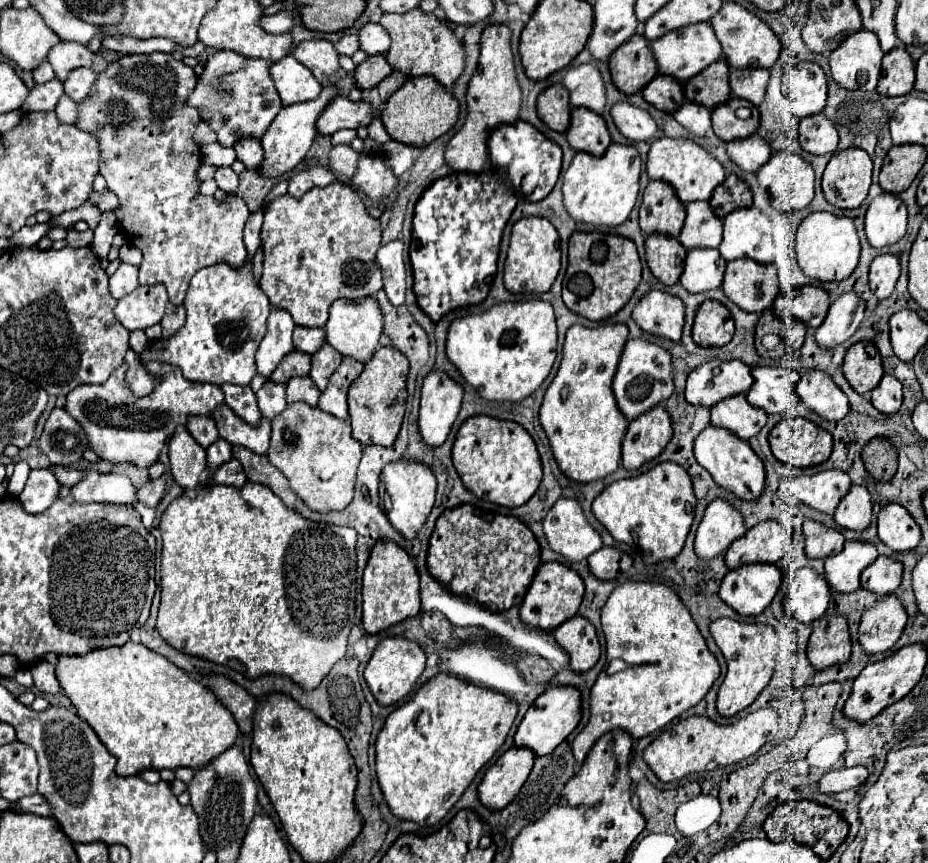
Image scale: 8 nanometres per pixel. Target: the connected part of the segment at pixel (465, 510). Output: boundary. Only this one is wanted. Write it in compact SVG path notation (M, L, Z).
M471 504L445 510L429 540L427 566L431 576L453 594L473 598L493 612L505 612L523 602L539 564L537 538L519 518L491 514Z

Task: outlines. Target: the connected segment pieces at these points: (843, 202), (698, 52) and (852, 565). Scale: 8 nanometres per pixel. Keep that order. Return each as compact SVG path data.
M861 148L833 154L823 172L823 194L837 208L857 208L871 186L873 162Z
M699 22L693 26L683 26L681 30L671 30L669 34L663 34L661 38L657 38L657 42L651 42L651 48L653 48L655 60L657 60L659 72L673 76L681 82L693 78L703 68L707 68L717 58L721 58L721 44L717 42L709 22Z
M847 540L845 548L825 560L827 582L843 594L855 592L859 588L859 576L867 564L877 558L877 548L871 542Z

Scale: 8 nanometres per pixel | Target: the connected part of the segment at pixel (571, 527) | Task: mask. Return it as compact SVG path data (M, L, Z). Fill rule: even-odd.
M559 498L555 502L555 506L549 510L549 514L543 522L543 530L545 530L545 536L549 540L551 550L555 550L557 554L563 554L569 562L579 562L603 546L599 532L587 522L579 502L573 498Z

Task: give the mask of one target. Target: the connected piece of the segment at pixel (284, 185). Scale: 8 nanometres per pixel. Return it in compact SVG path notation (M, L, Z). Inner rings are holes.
M288 179L283 180L279 184L277 184L271 192L265 197L262 205L262 210L267 207L267 204L273 200L273 198L278 198L279 196L282 196L283 194L286 194L288 192Z

